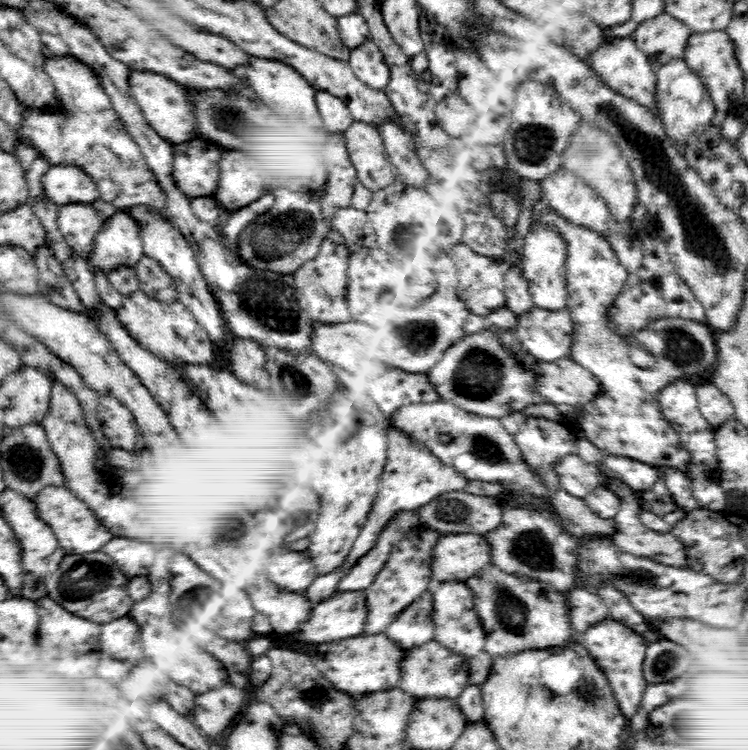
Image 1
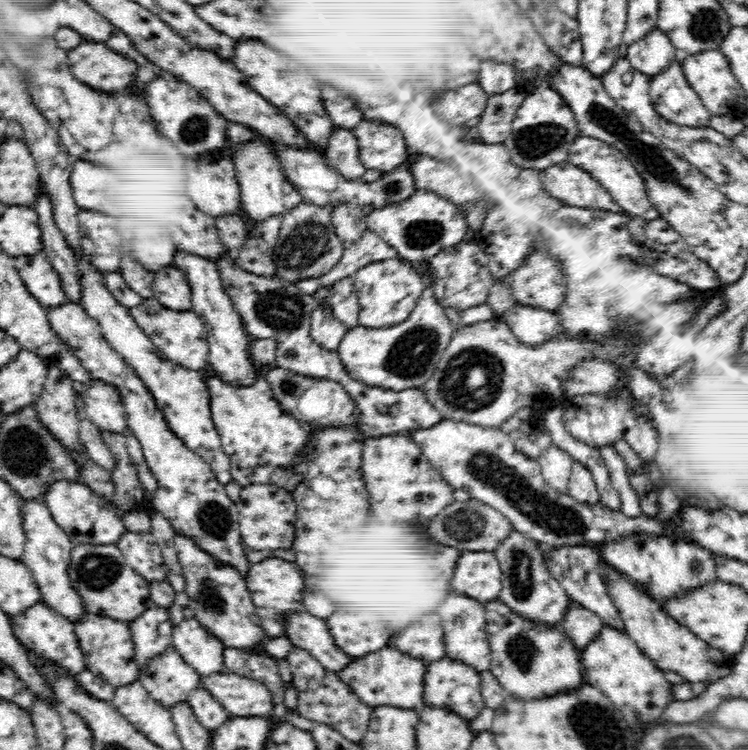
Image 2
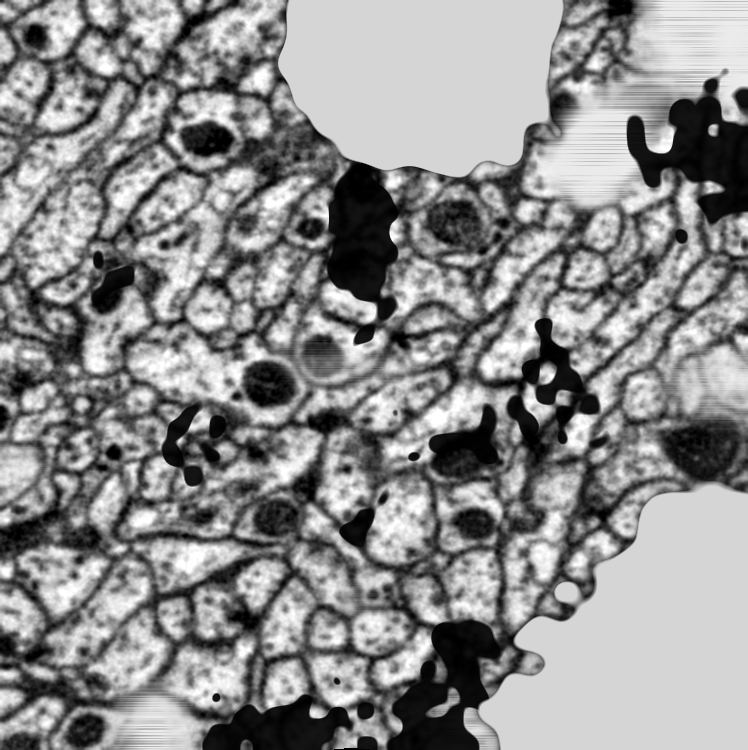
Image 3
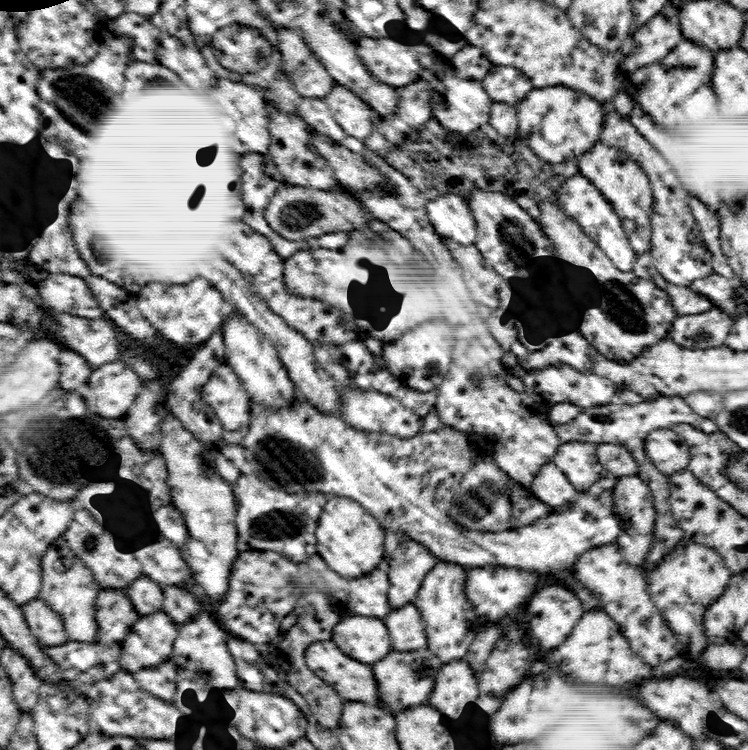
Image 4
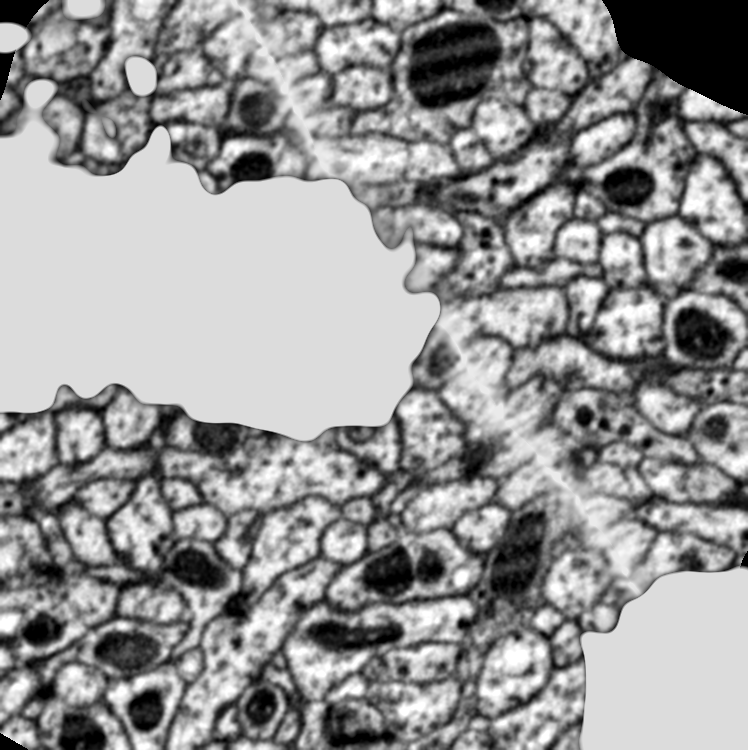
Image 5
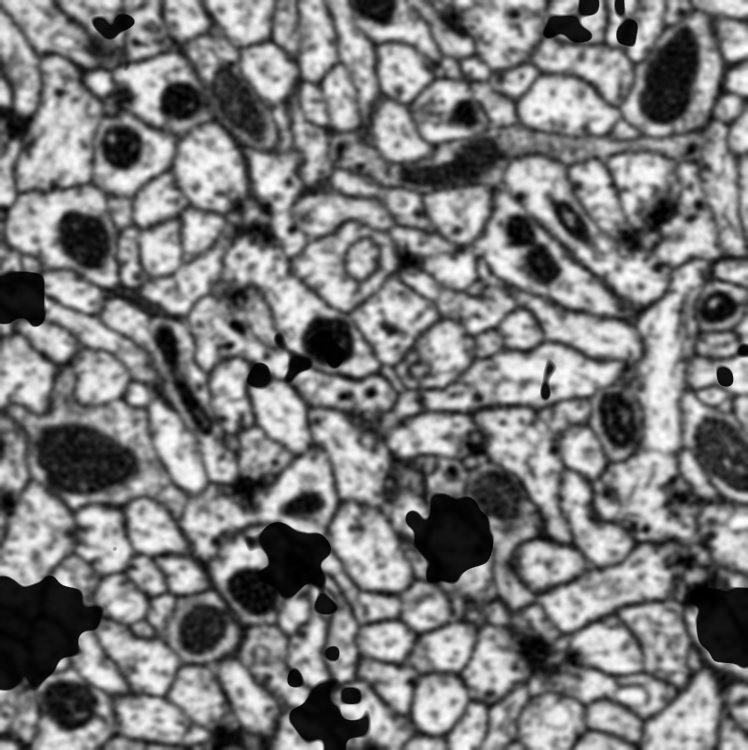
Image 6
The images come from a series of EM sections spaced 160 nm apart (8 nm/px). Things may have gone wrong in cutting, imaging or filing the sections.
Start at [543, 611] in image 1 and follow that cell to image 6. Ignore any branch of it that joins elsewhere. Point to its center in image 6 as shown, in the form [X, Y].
[548, 726]

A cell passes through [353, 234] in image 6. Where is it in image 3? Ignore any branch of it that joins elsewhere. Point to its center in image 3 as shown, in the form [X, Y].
[414, 281]

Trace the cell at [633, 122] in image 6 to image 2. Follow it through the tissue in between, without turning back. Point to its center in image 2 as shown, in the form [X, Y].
[675, 100]

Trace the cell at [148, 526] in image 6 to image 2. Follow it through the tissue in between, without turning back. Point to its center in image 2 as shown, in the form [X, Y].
[86, 518]

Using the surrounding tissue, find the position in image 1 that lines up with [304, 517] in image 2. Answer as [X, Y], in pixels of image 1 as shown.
[323, 504]

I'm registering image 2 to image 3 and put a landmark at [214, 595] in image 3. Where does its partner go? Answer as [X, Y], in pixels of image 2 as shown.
[534, 594]

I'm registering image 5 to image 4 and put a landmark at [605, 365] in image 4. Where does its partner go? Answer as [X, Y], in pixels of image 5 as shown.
[276, 596]

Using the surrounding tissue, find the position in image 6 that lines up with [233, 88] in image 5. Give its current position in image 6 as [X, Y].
[193, 651]

